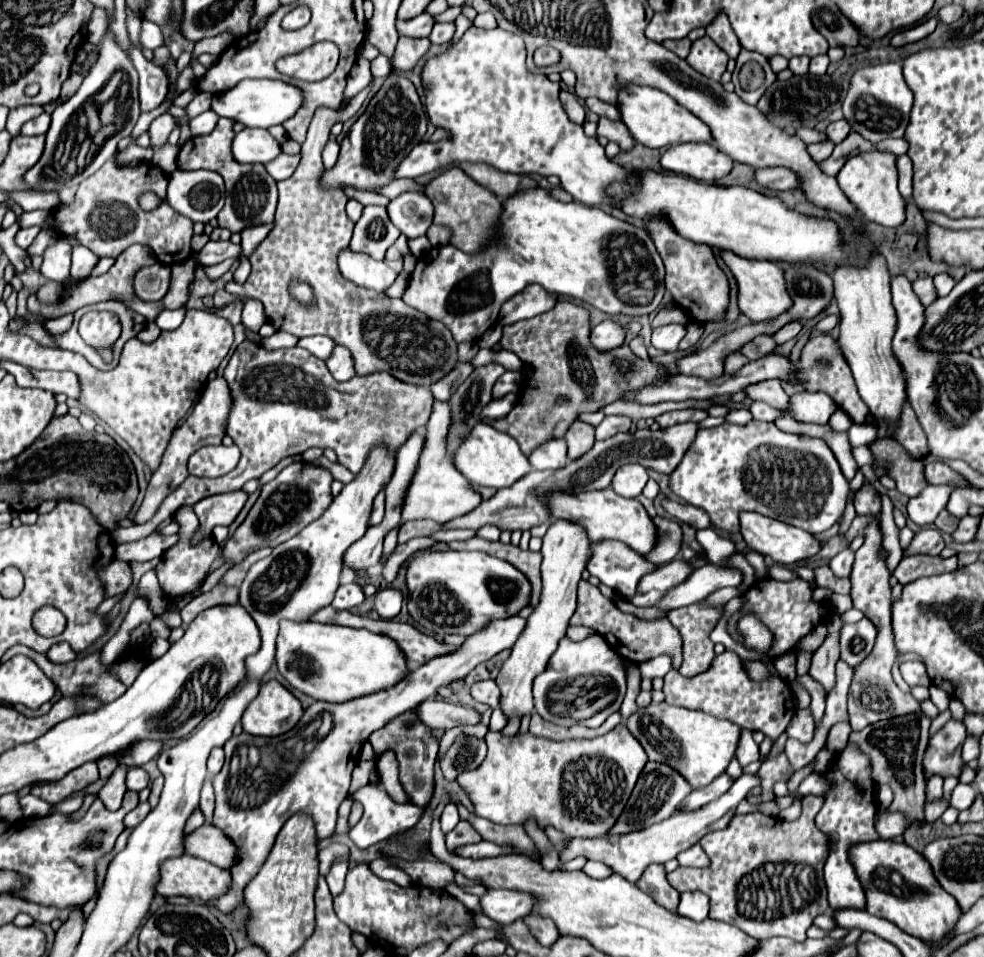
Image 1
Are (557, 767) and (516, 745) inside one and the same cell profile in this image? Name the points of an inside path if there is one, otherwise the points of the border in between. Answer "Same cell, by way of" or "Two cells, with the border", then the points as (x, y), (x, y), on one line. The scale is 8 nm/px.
Same cell, by way of (556, 771), (535, 773)

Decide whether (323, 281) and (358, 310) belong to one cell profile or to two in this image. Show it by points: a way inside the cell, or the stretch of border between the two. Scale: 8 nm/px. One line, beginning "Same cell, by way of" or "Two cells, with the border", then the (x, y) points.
Same cell, by way of (337, 302)

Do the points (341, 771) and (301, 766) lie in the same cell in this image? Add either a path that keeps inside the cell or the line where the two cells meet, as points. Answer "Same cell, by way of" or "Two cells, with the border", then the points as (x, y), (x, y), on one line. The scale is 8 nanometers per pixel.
Same cell, by way of (329, 765)

